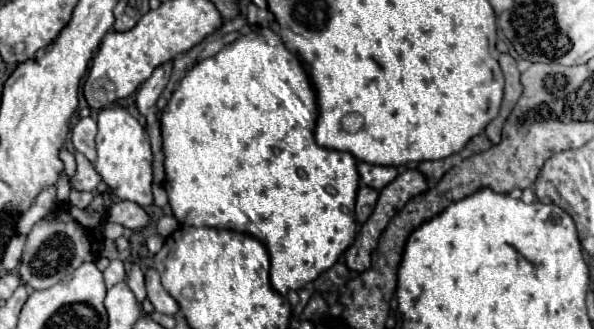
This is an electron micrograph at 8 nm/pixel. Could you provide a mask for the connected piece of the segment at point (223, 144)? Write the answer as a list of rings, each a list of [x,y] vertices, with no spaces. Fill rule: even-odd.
[[[259,28],[251,30],[249,34],[241,36],[233,44],[225,46],[221,52],[215,56],[199,60],[181,80],[179,88],[173,92],[171,100],[163,108],[161,116],[161,136],[163,136],[163,154],[165,154],[165,190],[169,196],[171,210],[179,224],[189,224],[189,226],[213,226],[213,228],[227,228],[227,230],[237,230],[245,232],[253,238],[257,238],[269,252],[271,258],[271,286],[287,296],[289,290],[299,290],[307,282],[313,282],[321,272],[329,270],[337,258],[351,246],[355,238],[355,194],[359,186],[359,176],[357,176],[357,162],[349,152],[339,152],[339,150],[327,150],[315,144],[313,138],[313,128],[317,120],[317,104],[315,104],[315,92],[311,88],[311,82],[303,68],[299,66],[297,58],[285,48],[281,38],[269,30],[269,28]]]

